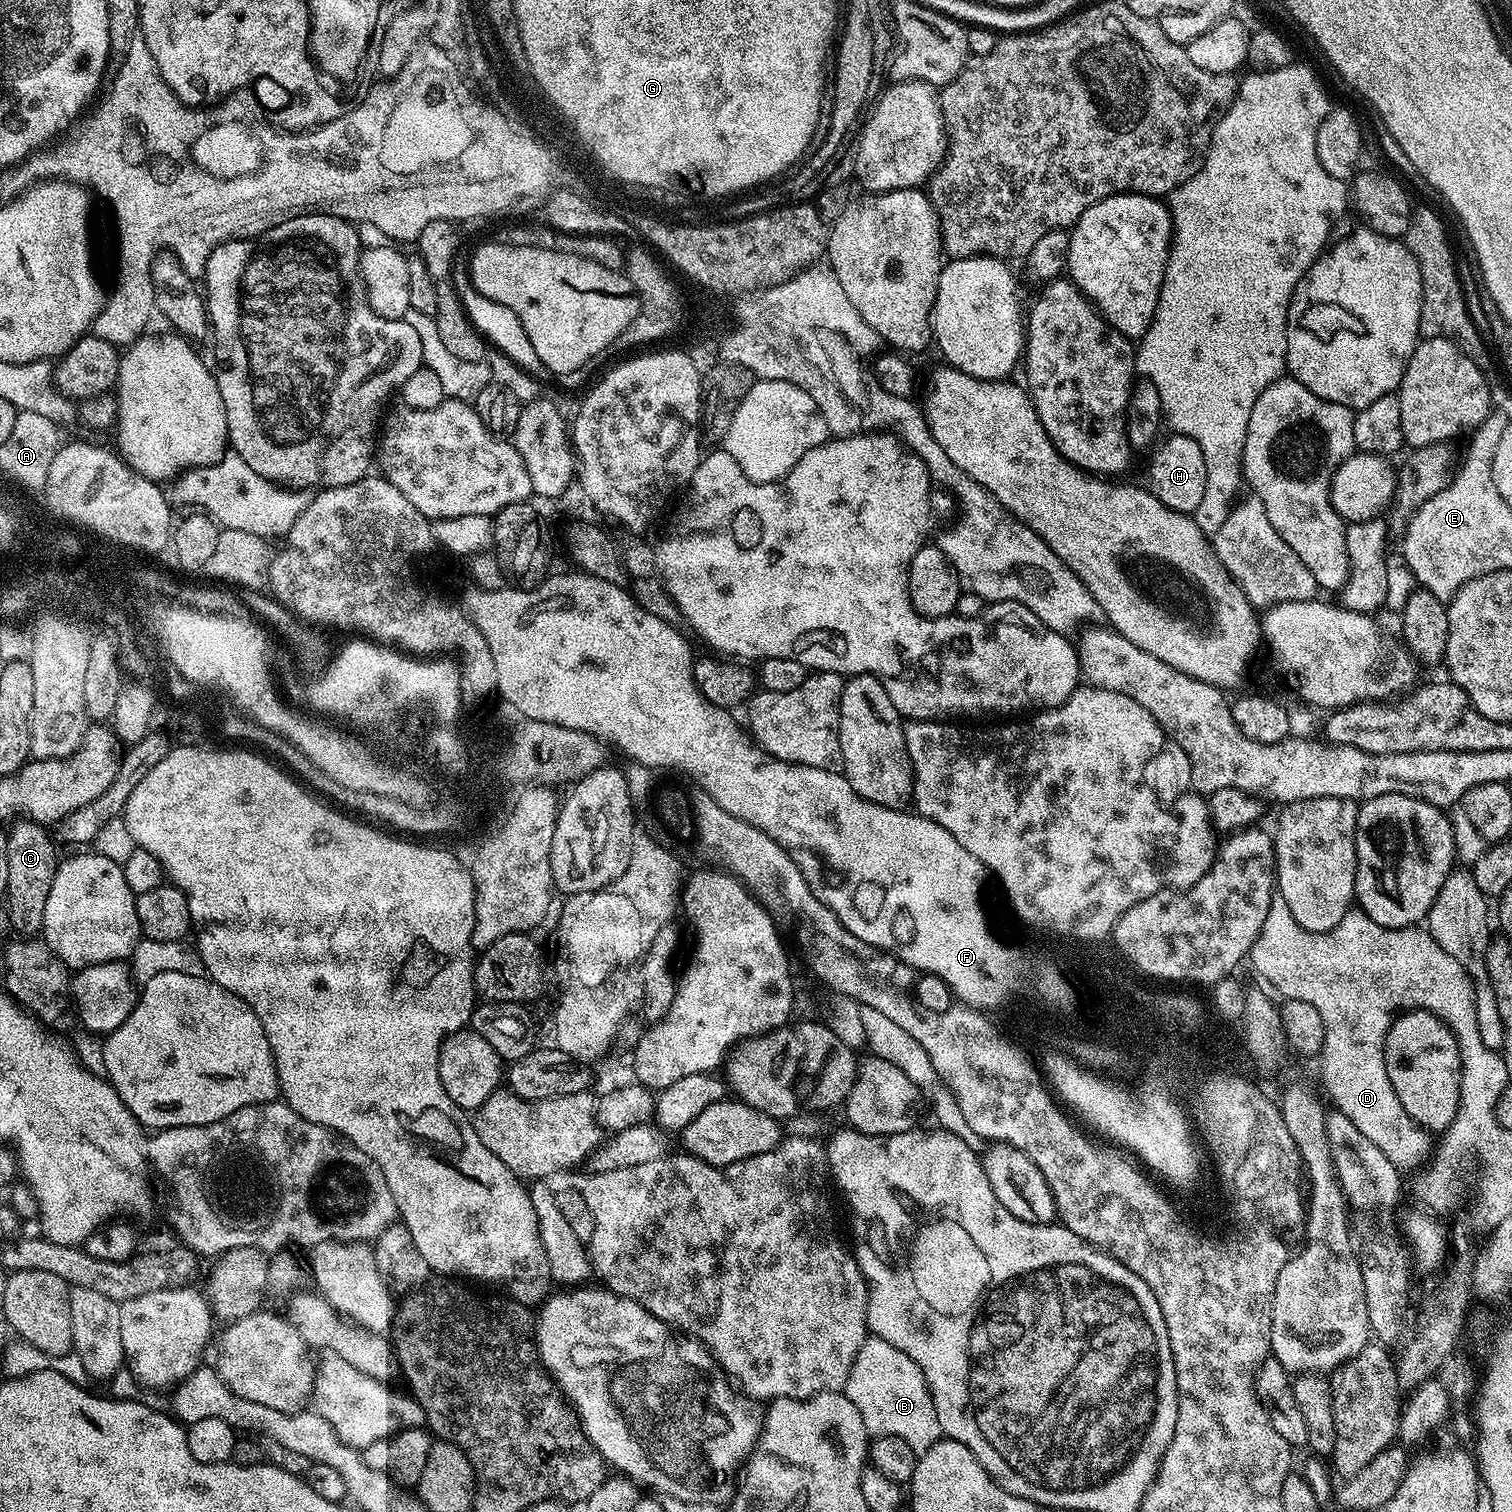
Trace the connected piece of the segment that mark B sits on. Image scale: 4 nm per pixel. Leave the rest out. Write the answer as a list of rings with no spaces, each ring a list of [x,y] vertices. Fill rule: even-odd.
[[[869,1335],[862,1342],[842,1391],[858,1406],[858,1414],[862,1414],[862,1422],[873,1437],[902,1438],[918,1454],[930,1450],[942,1439],[938,1414],[922,1370],[898,1346],[890,1346],[882,1338]]]

